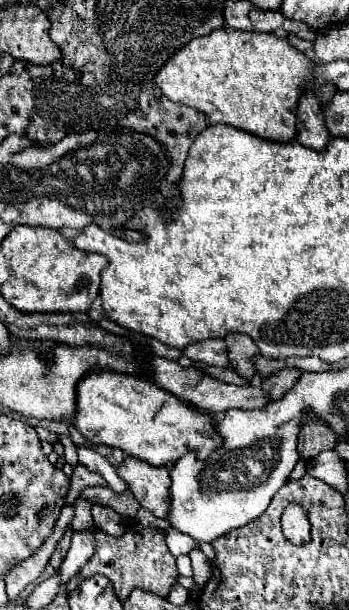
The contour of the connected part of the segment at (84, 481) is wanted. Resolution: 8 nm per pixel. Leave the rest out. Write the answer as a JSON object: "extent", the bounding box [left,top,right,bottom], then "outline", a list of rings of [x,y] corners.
{"extent":[65,465,107,505],"outline":[[[77,465],[73,469],[73,475],[71,475],[71,487],[69,487],[69,493],[65,497],[65,501],[71,505],[85,487],[93,487],[93,485],[107,485],[107,481],[99,475],[99,473],[93,473],[93,471],[87,471],[87,467],[81,467]]]}

